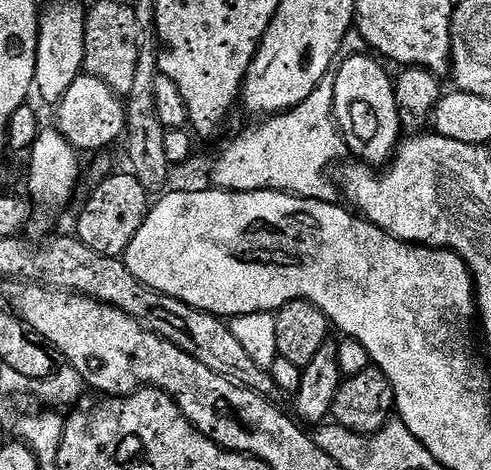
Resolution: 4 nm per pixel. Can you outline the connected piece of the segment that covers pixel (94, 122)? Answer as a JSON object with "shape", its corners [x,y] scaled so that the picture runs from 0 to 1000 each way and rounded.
{"shape":[[[165,155],[143,181],[134,206],[120,219],[122,260],[118,272],[134,300],[163,326],[204,321],[234,296],[251,298],[261,268],[257,219],[236,196],[226,194],[206,168]]]}

